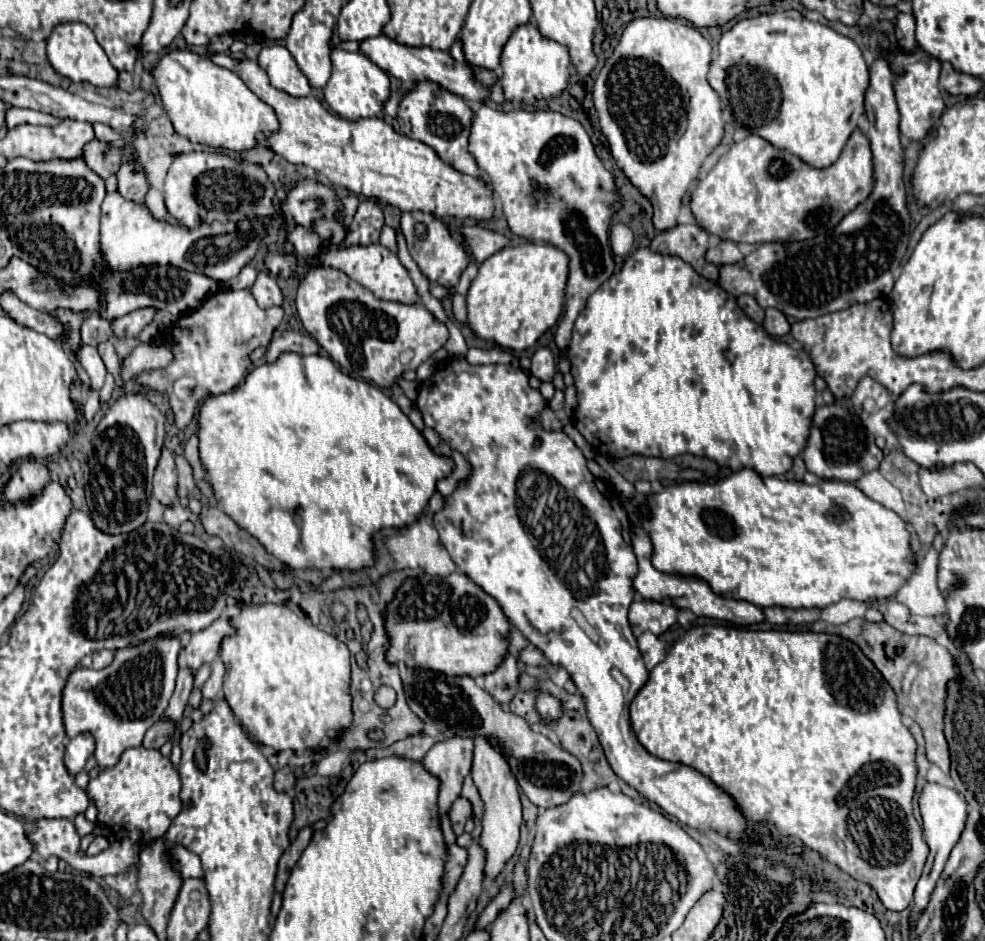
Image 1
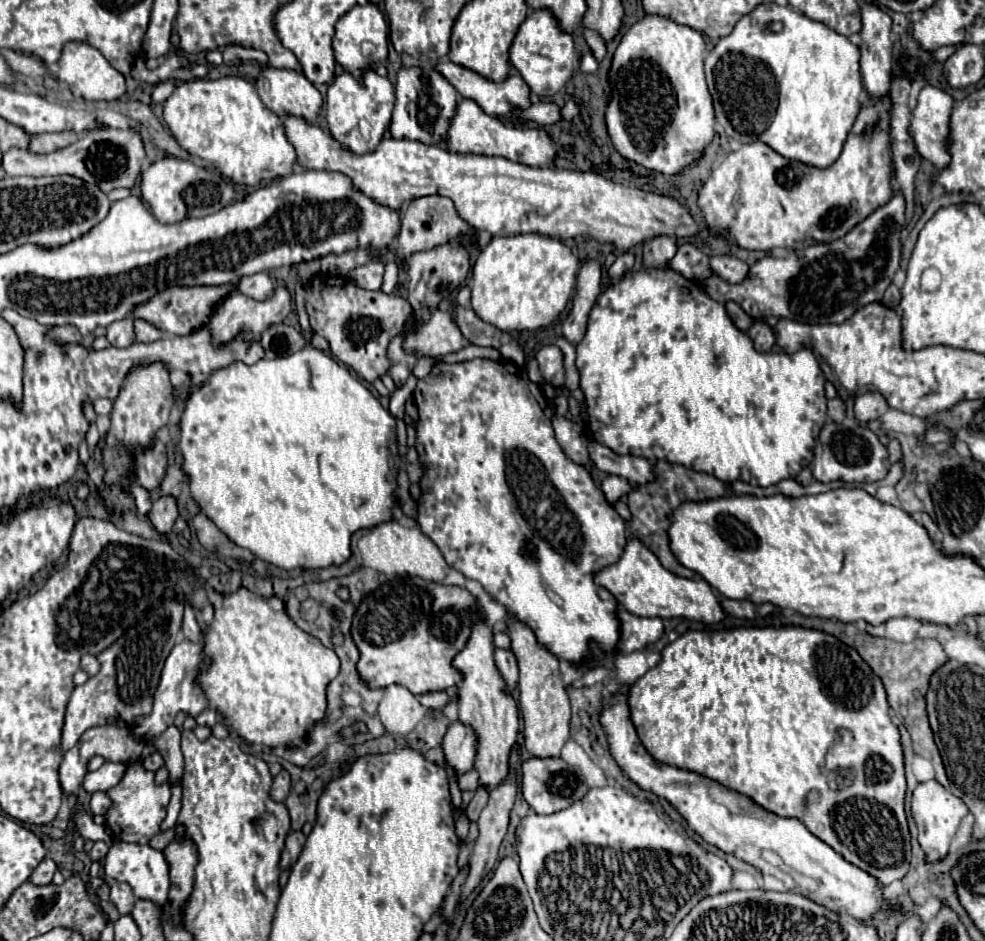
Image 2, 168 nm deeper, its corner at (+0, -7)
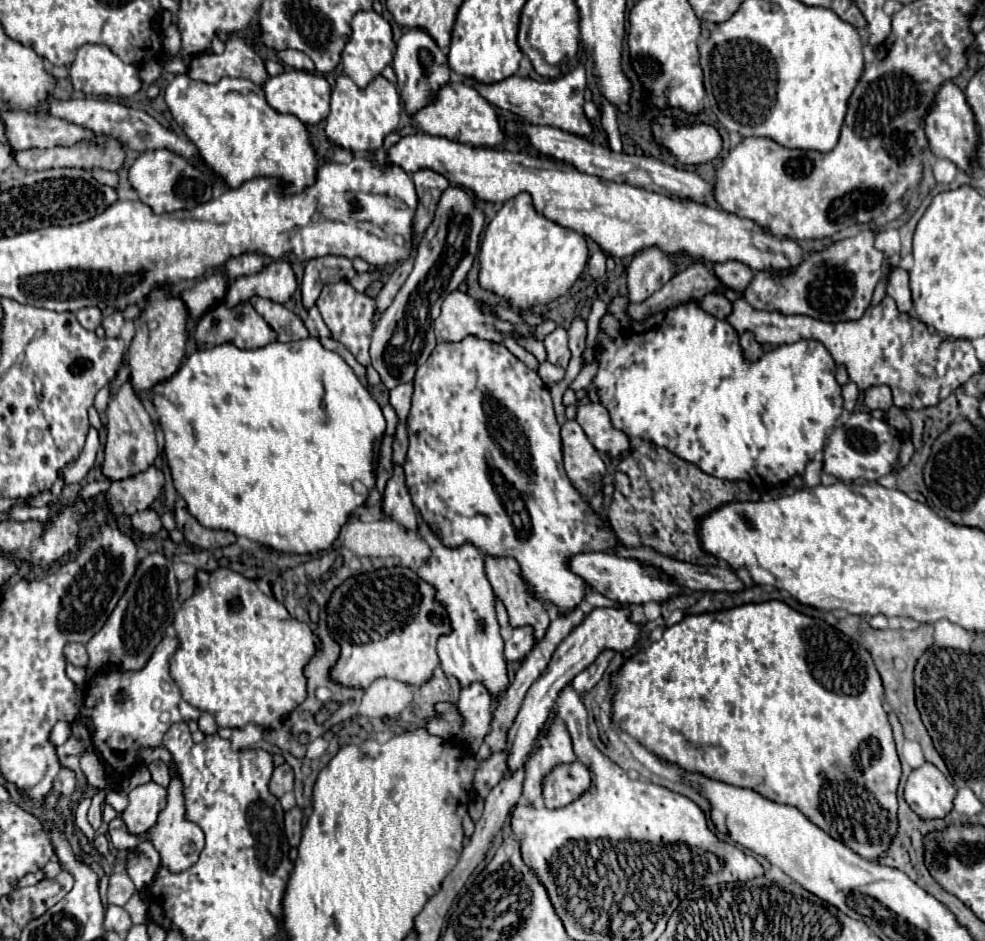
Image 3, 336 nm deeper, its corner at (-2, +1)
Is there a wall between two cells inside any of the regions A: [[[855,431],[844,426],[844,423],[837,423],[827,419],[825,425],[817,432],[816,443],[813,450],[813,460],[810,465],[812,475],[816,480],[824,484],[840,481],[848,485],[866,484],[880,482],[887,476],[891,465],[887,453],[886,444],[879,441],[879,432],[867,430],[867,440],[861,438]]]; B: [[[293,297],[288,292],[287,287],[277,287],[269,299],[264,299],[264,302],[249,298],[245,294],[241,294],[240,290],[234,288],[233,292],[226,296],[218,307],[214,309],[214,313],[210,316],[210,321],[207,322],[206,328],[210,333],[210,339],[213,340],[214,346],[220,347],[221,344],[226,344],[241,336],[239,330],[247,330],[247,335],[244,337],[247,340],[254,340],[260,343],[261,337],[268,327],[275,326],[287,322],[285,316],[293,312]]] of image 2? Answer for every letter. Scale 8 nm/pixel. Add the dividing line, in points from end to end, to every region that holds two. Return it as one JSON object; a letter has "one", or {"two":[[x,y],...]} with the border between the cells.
{"A":"one","B":"one"}

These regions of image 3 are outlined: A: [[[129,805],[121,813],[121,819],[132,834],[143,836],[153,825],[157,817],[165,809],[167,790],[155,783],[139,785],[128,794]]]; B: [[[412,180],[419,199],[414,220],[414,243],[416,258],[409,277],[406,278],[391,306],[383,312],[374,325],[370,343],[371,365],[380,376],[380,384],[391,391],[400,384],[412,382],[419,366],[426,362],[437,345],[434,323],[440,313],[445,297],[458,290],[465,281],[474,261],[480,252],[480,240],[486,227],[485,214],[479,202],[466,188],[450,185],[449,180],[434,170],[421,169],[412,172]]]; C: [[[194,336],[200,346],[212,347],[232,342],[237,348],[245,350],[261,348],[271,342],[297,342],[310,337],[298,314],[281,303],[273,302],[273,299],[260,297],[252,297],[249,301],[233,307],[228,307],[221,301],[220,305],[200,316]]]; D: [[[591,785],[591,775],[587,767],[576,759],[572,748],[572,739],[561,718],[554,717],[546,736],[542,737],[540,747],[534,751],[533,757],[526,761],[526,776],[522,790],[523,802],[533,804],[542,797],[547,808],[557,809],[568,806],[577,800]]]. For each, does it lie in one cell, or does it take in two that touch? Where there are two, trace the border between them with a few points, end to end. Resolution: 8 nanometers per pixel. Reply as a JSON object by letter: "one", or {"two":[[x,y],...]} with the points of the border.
{"A":"one","B":{"two":[[449,184],[440,194],[430,224],[424,230],[420,240],[415,244]]},"C":{"two":[[249,301],[255,311],[277,334],[277,340]]},"D":{"two":[[575,758],[572,762],[557,764],[547,774],[542,784],[542,796]]}}

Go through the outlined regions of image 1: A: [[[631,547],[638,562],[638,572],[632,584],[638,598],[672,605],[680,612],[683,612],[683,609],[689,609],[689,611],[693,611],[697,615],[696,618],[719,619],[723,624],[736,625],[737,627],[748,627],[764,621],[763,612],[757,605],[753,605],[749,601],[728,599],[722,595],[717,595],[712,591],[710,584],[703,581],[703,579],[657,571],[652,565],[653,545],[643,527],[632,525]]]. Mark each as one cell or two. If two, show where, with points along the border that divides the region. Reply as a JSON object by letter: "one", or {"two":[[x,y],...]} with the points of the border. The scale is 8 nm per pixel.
{"A":"one"}

